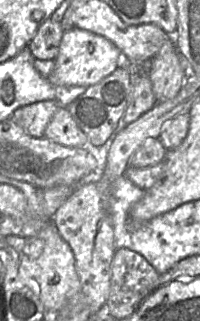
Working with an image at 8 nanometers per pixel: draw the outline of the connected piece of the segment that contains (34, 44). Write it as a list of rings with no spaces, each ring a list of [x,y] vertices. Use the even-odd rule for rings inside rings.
[[[46,20],[29,43],[34,58],[55,60],[65,31],[62,23]]]

